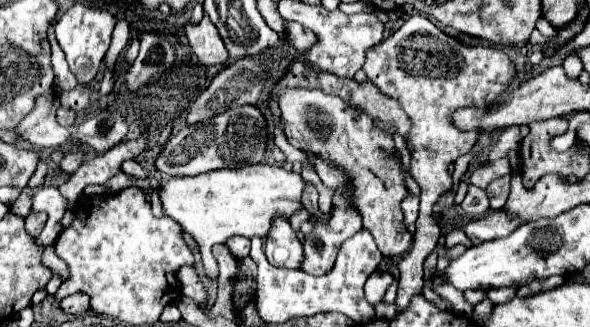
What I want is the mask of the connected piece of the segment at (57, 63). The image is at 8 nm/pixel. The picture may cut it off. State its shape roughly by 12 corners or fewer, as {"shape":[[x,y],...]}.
{"shape":[[48,28],[52,50],[54,85],[62,91],[75,88],[65,54],[55,38]]}

